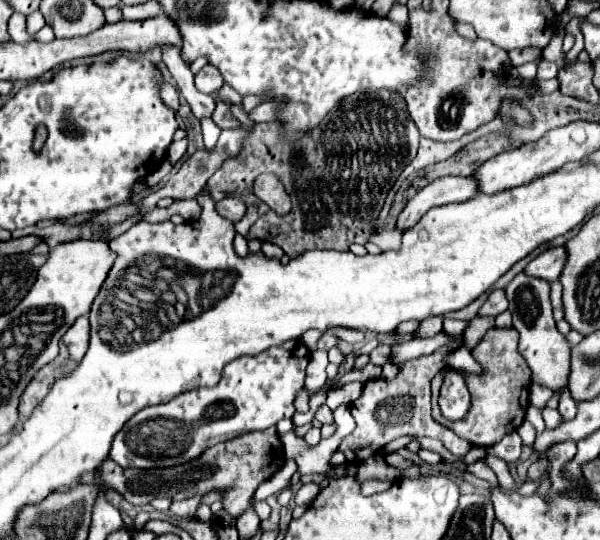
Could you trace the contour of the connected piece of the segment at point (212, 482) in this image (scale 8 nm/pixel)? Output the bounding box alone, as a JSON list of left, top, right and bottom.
[102,428,284,518]

